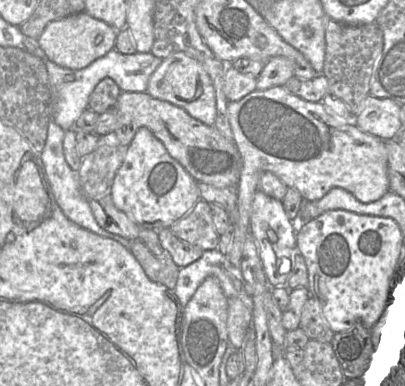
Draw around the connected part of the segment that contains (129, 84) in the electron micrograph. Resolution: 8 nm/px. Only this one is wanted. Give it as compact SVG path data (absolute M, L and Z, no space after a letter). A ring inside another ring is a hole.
M113 49L82 69L70 69L45 60L52 93L52 122L65 131L73 128L76 120L88 108L89 97L104 78L112 79L122 92L145 92L149 78L162 59L150 52L123 54Z

